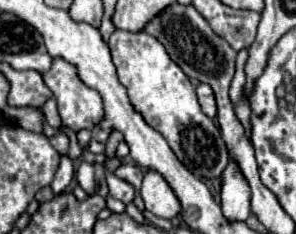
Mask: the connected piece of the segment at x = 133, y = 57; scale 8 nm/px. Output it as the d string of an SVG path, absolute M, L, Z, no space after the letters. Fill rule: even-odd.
M118 28L112 32L108 46L118 72L118 80L128 90L132 108L144 118L150 128L166 138L176 158L192 174L196 174L196 178L220 178L230 162L226 144L214 120L200 110L194 86L190 84L188 76L176 64L172 64L170 56L164 52L164 46L146 32L128 32Z

